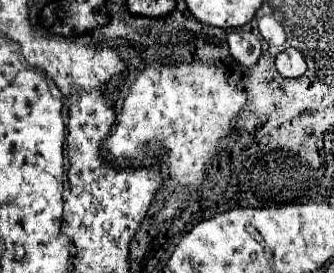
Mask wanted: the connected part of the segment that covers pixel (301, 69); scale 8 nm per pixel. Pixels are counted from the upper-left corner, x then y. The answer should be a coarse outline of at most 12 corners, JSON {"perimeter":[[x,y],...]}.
{"perimeter":[[293,47],[275,59],[277,71],[289,79],[307,69],[303,55]]}

